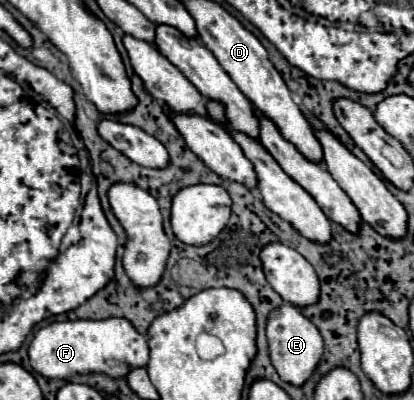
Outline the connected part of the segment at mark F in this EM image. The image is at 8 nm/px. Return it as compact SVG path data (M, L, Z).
M124 317L54 321L34 335L28 347L28 357L32 369L50 379L68 379L76 373L92 371L106 373L110 377L124 377L134 367L146 367L148 343L146 337Z

